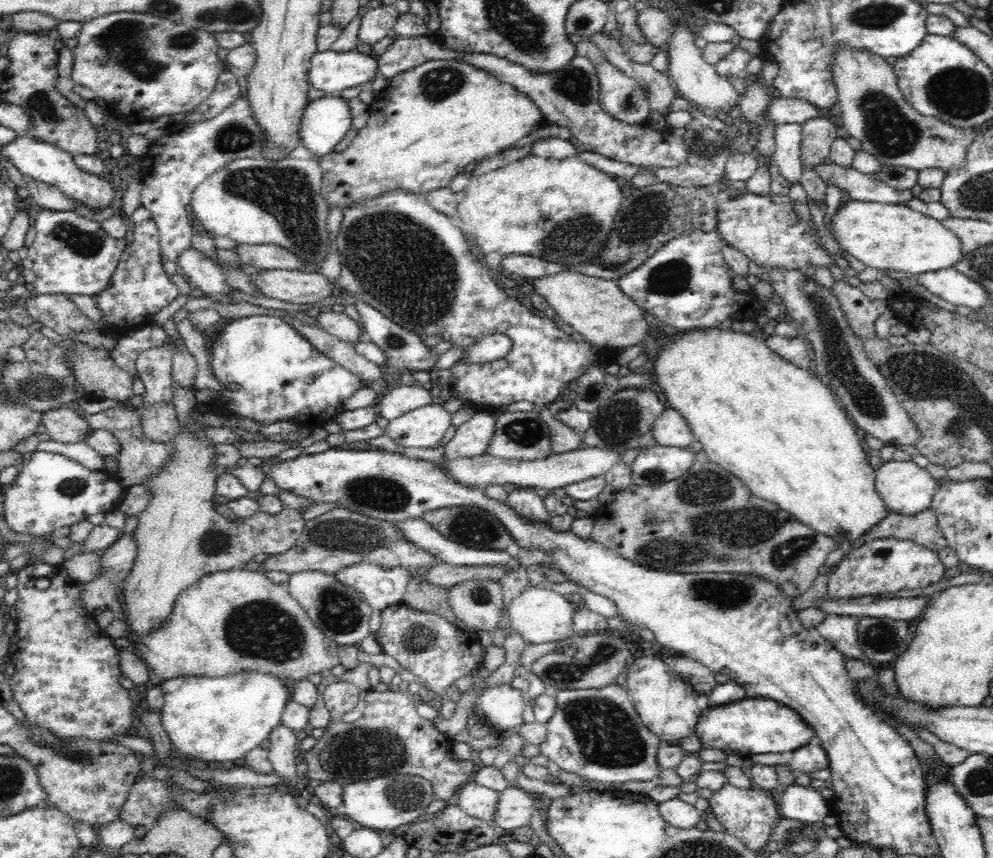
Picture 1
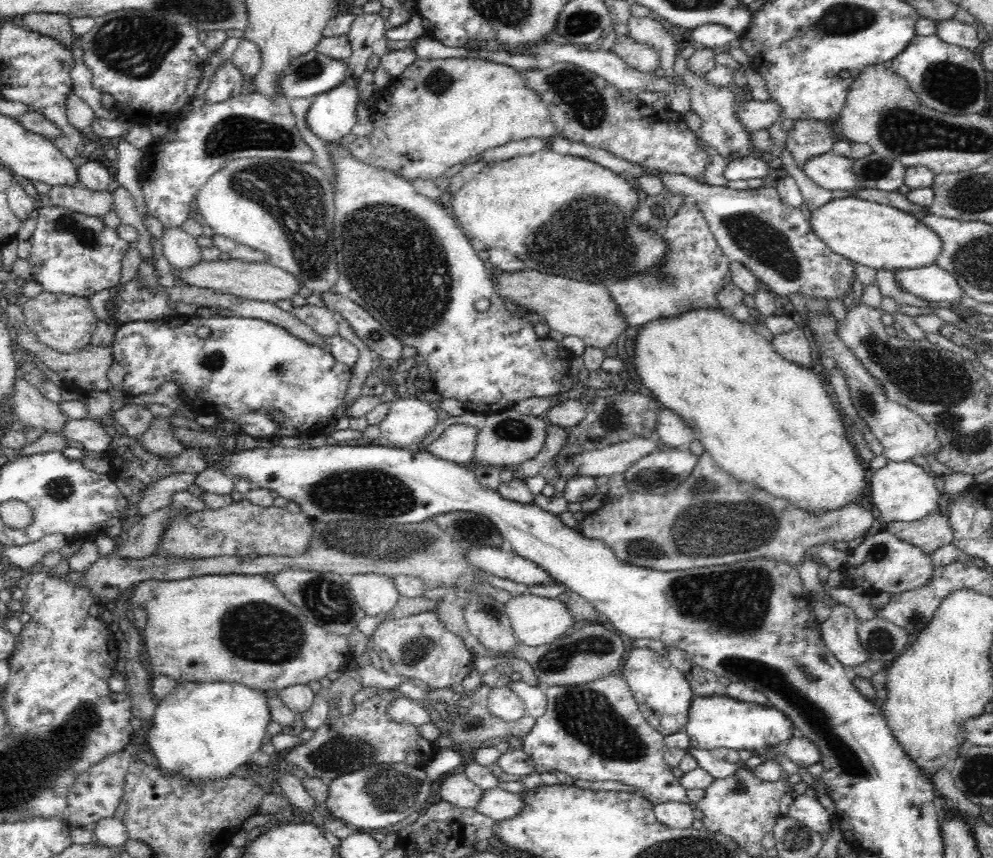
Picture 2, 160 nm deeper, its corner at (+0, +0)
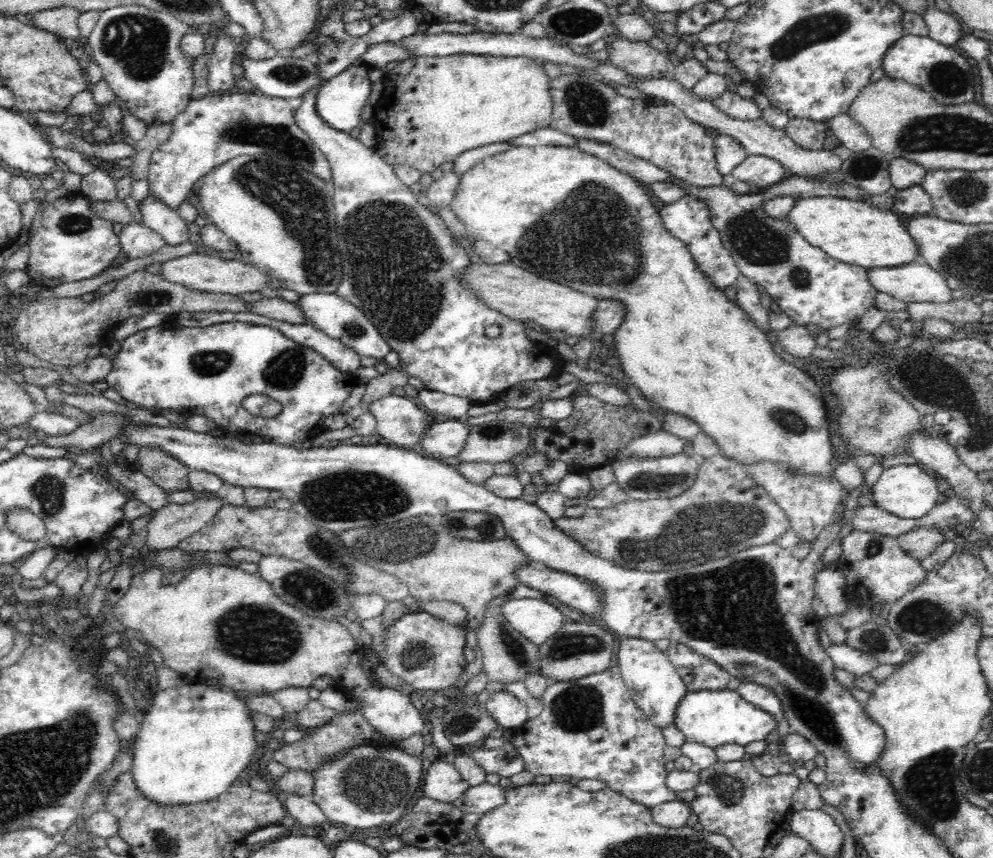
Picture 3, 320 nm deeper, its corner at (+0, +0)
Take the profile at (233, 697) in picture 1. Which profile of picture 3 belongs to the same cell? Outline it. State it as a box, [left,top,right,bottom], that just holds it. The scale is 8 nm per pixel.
[128,682,259,805]

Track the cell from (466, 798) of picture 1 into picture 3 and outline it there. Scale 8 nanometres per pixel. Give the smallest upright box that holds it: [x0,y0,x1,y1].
[423,758,468,804]

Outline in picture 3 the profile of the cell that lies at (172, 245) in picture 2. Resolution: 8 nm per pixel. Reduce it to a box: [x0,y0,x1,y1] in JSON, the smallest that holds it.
[138,196,190,246]

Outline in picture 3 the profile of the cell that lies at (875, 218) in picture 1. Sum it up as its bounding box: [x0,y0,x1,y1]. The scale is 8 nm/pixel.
[788,196,926,269]

